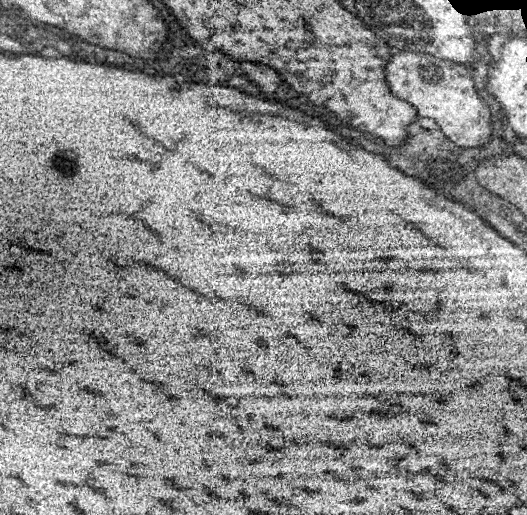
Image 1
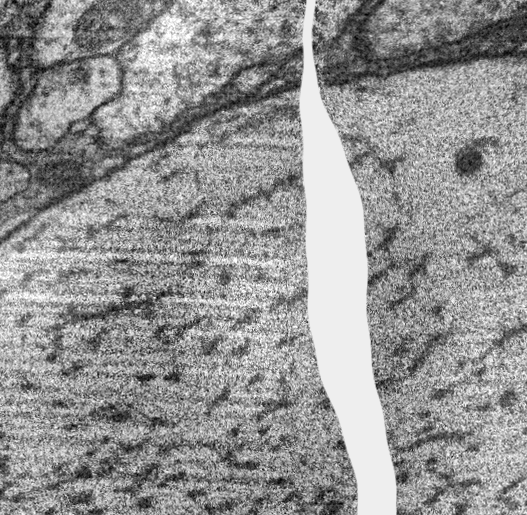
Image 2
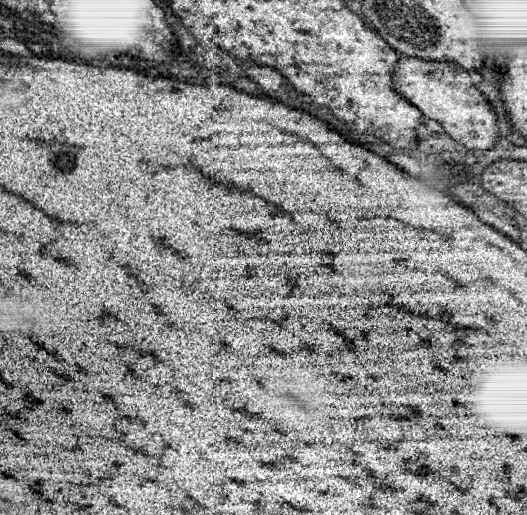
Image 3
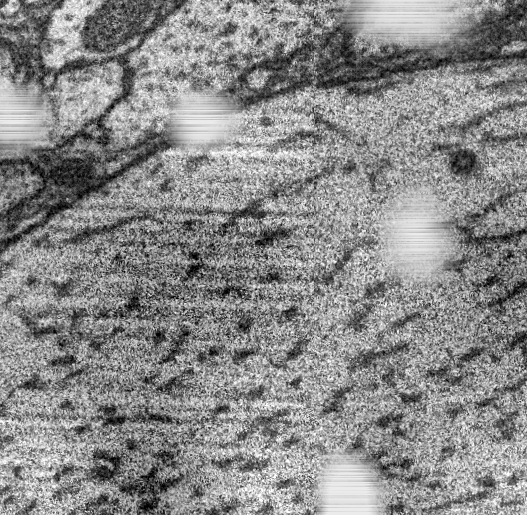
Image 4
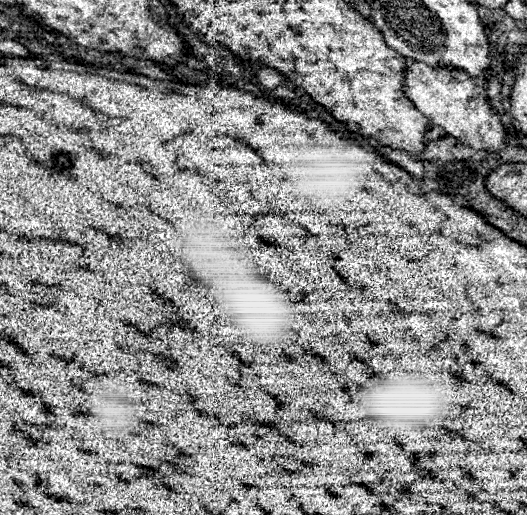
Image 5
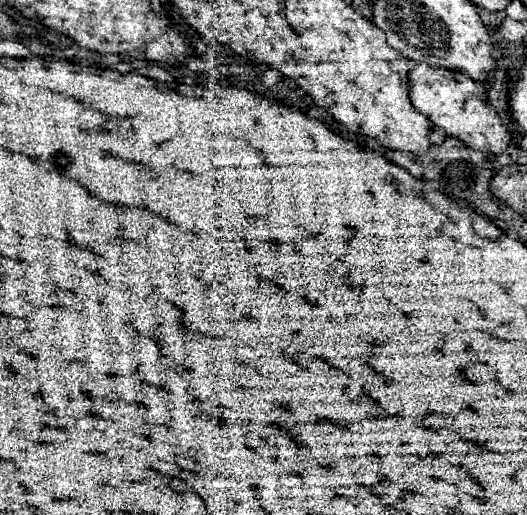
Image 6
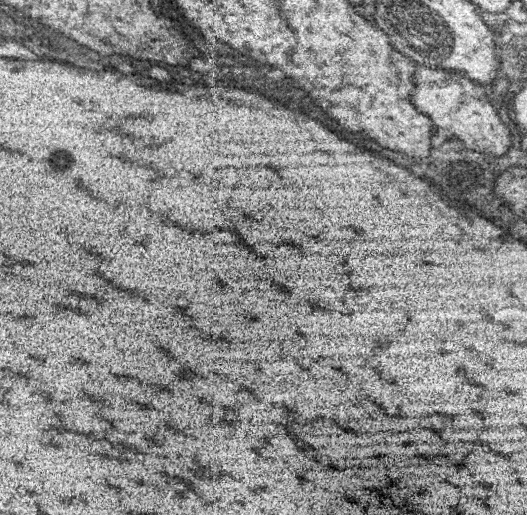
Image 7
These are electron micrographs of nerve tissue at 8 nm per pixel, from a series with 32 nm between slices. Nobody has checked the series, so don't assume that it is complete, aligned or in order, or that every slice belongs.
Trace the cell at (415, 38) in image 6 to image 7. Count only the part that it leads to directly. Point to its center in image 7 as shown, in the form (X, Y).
(427, 21)

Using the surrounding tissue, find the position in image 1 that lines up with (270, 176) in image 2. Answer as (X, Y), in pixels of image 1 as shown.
(237, 174)

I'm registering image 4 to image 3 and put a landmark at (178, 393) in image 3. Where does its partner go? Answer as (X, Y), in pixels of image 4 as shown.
(348, 393)

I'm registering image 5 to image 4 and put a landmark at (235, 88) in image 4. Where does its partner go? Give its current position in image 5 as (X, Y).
(291, 88)

